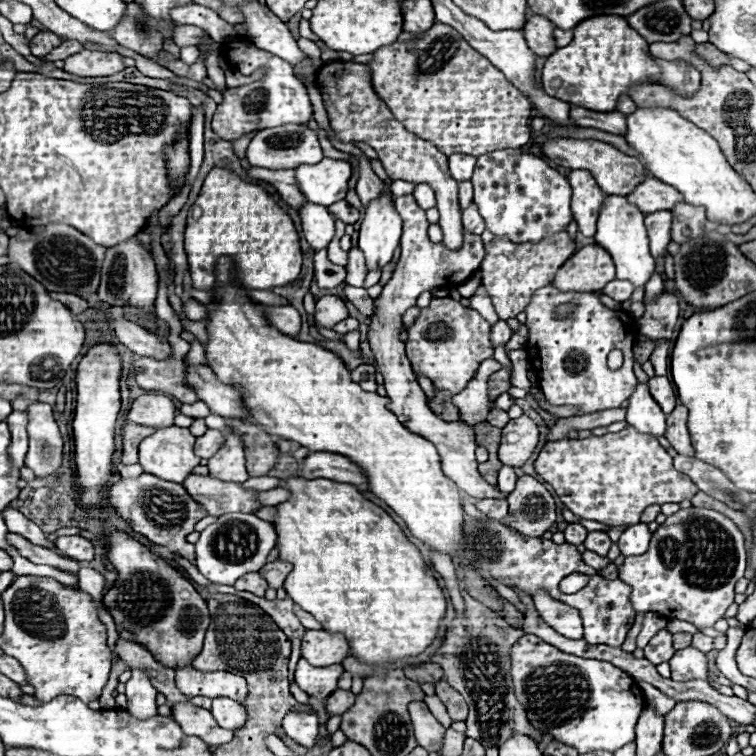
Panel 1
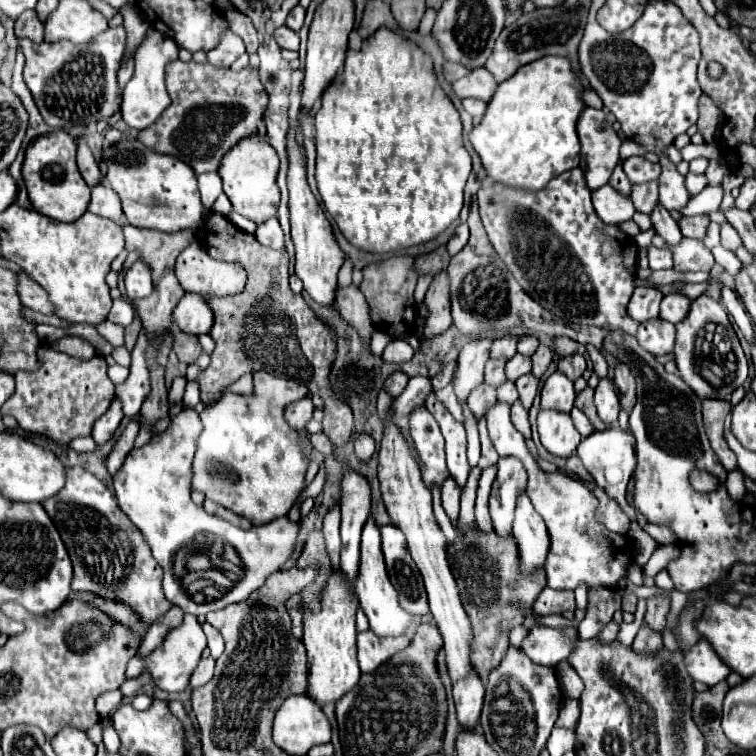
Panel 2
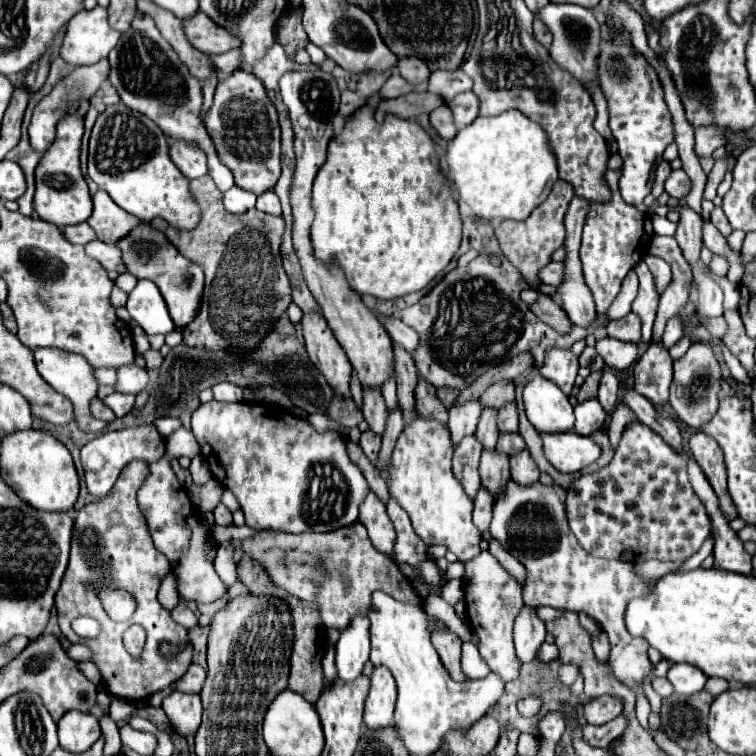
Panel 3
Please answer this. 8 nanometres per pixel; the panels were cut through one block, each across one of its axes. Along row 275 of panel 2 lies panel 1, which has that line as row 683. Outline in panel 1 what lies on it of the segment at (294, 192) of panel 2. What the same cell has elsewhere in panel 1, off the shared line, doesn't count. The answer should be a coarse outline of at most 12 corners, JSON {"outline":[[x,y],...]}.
{"outline":[[306,660],[294,678],[302,692],[326,700],[338,688],[340,664],[316,668]]}

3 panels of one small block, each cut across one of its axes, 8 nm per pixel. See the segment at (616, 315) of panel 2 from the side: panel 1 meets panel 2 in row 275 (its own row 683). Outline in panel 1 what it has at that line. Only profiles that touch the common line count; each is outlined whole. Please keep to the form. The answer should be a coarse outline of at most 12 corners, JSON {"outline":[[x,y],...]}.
{"outline":[[524,634],[510,648],[530,724],[576,748],[634,740],[644,694],[614,664]]}

